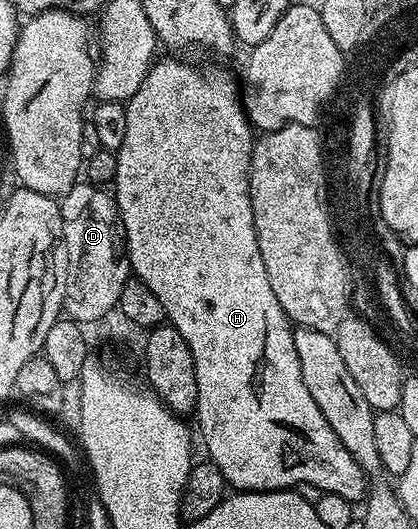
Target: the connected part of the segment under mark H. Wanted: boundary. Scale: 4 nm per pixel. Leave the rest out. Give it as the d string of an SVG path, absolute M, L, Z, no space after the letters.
M162 57L160 60L154 61L153 67L149 69L147 76L143 80L143 84L139 84L139 92L135 92L135 96L131 96L128 102L125 103L127 133L123 135L123 144L115 152L117 155L117 177L115 179L117 190L115 189L115 199L117 210L120 214L121 228L124 230L125 248L128 253L132 273L140 282L147 284L147 288L151 288L151 292L155 292L155 296L159 299L159 304L163 304L163 312L165 313L168 325L174 326L179 332L179 336L183 336L183 340L187 340L187 348L191 348L191 360L195 360L195 384L199 388L195 419L197 418L197 426L201 429L201 438L205 441L205 450L209 453L206 454L208 461L215 463L219 468L219 472L223 472L226 483L237 492L244 492L246 490L288 490L290 488L296 488L296 486L302 483L310 483L315 484L315 487L319 488L322 494L338 494L339 496L343 496L343 500L354 504L360 503L365 496L363 486L361 490L361 478L363 479L362 468L353 459L351 452L347 452L347 448L343 448L343 444L340 442L339 436L335 436L331 424L327 424L327 420L323 420L323 412L319 412L319 404L315 404L315 396L311 396L311 392L307 392L307 384L303 384L303 372L299 372L299 356L295 356L294 327L291 325L289 317L283 312L283 308L279 308L279 300L275 300L275 292L271 292L271 280L267 280L267 268L263 268L263 256L259 256L259 240L255 236L255 220L253 219L251 196L249 195L249 169L251 168L255 131L249 124L249 118L245 114L245 107L241 104L238 83L233 83L221 70L215 71L214 74L204 74L203 71L196 70L195 67L188 66L185 62L180 62L177 59L180 57L165 57L169 58L163 59L164 57Z

